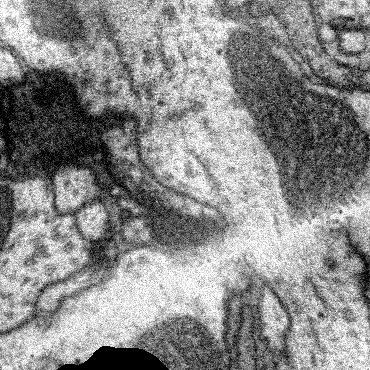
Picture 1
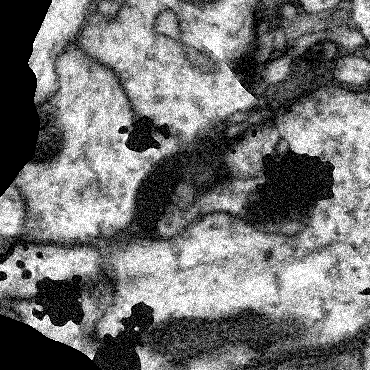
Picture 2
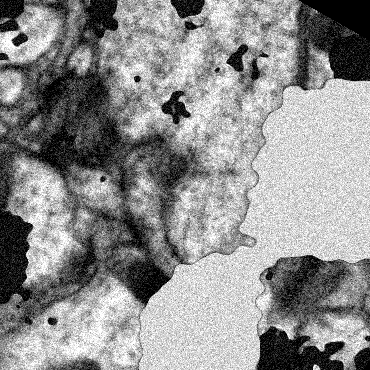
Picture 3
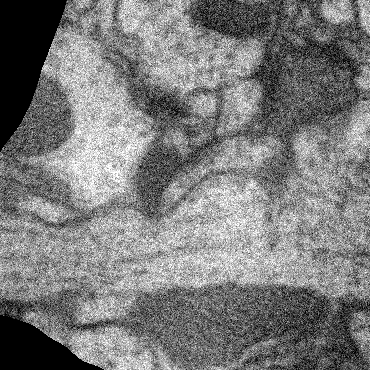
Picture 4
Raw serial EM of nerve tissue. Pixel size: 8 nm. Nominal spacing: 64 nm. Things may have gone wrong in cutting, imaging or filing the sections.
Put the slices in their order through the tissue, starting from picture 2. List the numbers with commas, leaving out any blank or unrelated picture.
2, 3, 4, 1

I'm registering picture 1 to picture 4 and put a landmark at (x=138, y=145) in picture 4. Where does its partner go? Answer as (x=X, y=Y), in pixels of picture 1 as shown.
(x=158, y=257)

